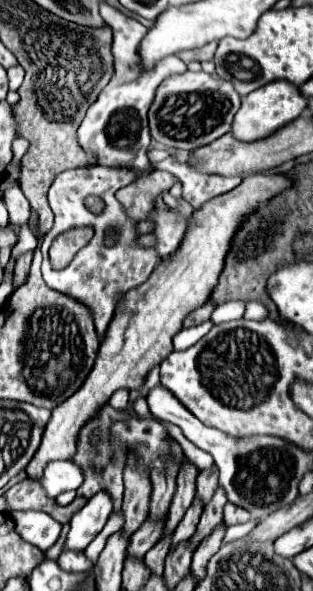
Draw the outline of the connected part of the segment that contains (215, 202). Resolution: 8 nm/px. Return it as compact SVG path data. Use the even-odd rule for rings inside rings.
M253 175L243 179L243 183L233 191L213 197L193 213L189 239L185 239L181 251L177 251L173 257L173 263L159 263L145 283L129 291L129 315L125 315L125 311L115 311L85 383L73 393L73 397L53 409L53 415L43 431L41 445L25 469L31 479L41 479L41 471L49 461L71 459L75 455L79 429L103 403L109 401L113 391L121 387L139 387L149 369L161 363L161 359L173 351L171 339L181 331L185 315L201 307L205 299L209 299L209 291L213 291L217 285L217 275L225 263L225 251L229 251L229 239L233 237L233 231L237 231L237 219L241 219L249 207L257 207L261 199L277 195L277 191L285 189L287 185L289 179L285 179L285 175Z

